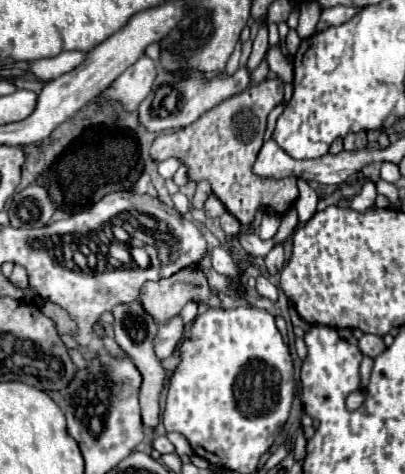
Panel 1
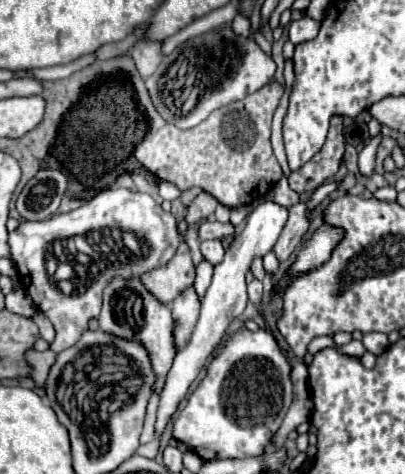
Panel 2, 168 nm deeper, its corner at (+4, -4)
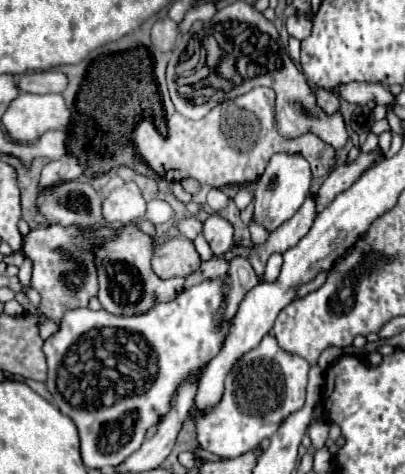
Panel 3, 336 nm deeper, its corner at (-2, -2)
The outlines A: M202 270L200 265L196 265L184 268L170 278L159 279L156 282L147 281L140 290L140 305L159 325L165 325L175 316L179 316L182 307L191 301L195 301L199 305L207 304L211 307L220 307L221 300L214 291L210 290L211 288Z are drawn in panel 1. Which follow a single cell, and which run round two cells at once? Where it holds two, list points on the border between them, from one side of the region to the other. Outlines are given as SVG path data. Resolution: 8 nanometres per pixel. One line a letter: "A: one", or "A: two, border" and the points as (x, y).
A: one

